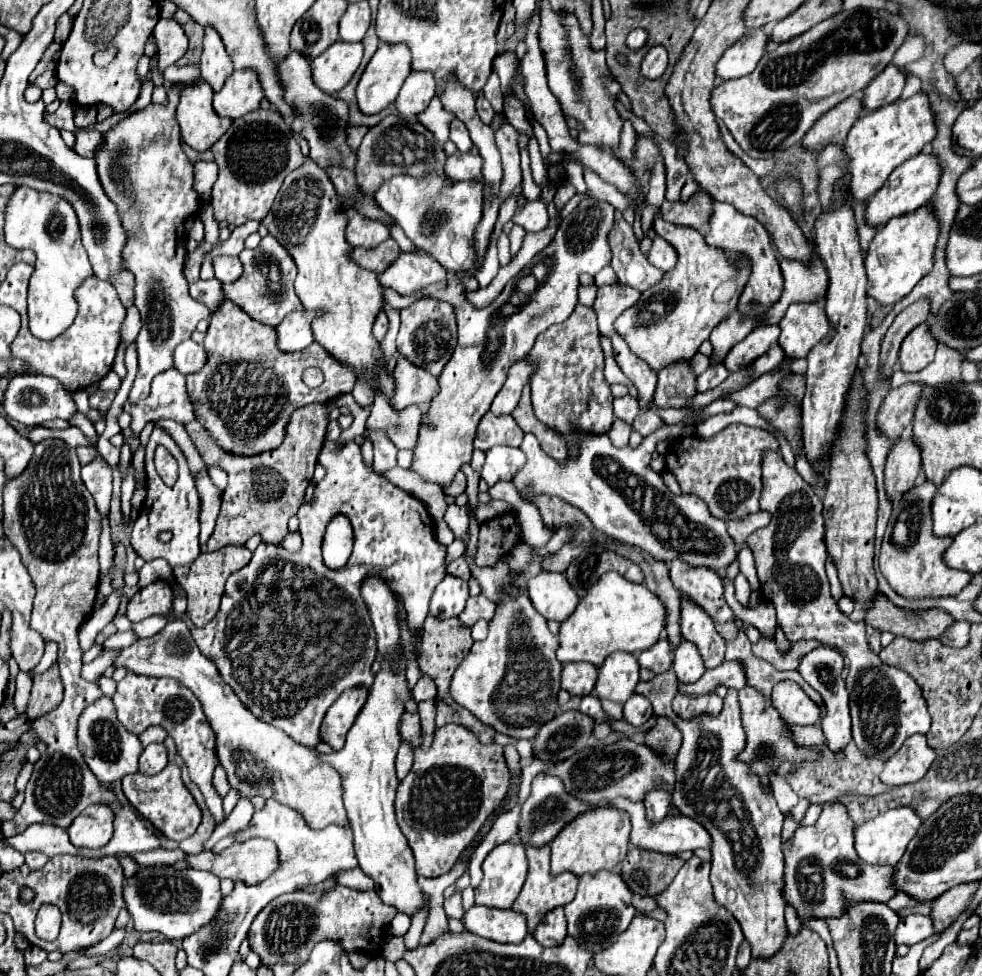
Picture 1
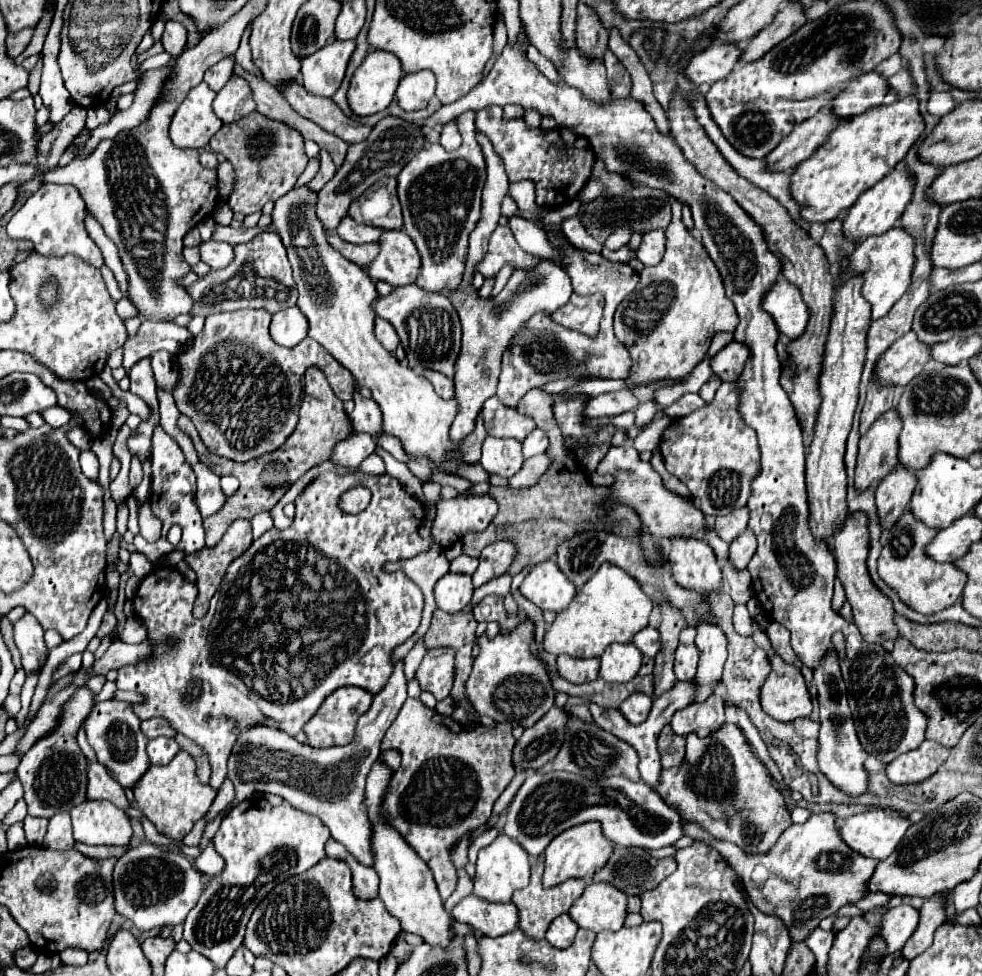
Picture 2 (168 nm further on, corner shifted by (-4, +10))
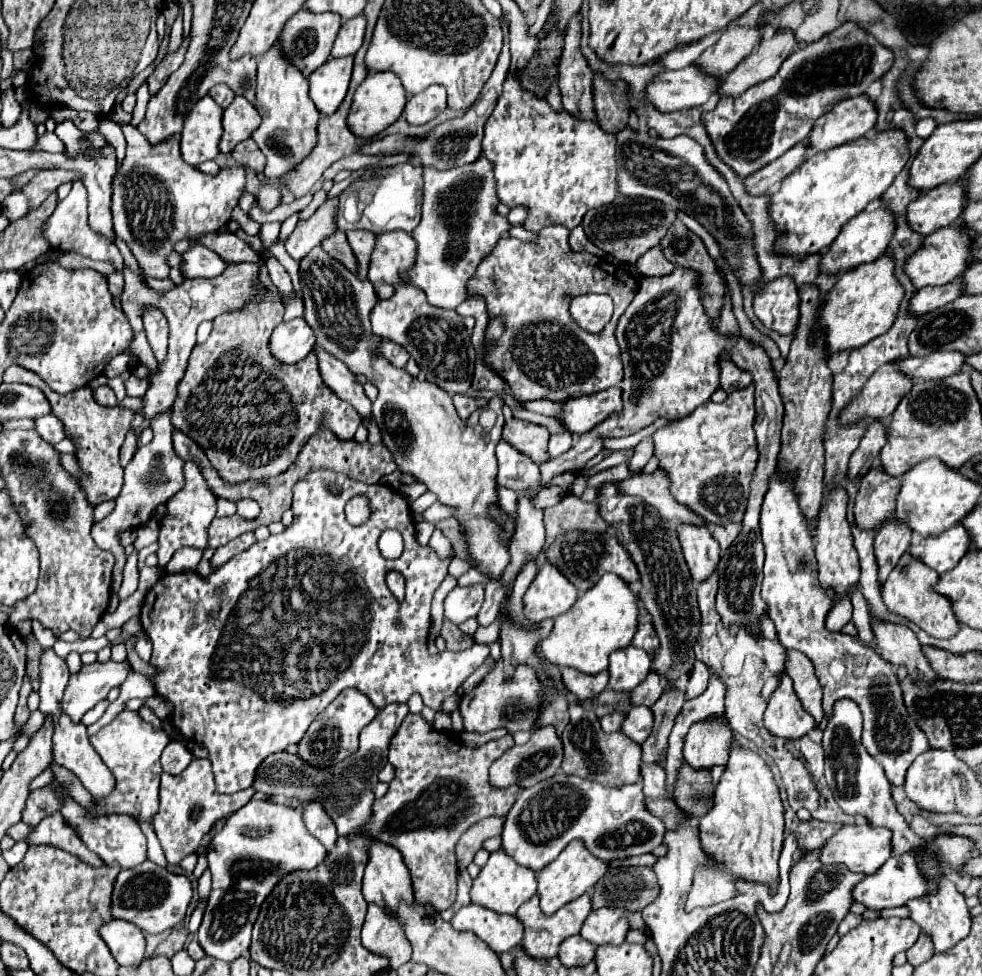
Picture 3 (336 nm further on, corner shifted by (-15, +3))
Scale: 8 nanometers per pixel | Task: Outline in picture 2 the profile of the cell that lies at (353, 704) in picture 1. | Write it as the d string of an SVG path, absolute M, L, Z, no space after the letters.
M340 687L334 693L326 697L326 701L320 705L316 715L308 721L304 727L304 733L308 735L308 743L312 747L330 747L330 745L348 745L354 737L356 721L358 717L370 707L372 693L360 687Z

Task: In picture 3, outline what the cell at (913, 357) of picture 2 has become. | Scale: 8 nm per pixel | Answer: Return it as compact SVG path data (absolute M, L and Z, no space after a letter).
M893 362L883 364L863 386L863 390L841 410L843 426L855 424L861 418L885 420L893 414L899 400L911 390L913 380L897 370Z

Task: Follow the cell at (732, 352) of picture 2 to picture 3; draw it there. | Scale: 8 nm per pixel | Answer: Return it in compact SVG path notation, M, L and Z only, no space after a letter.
M719 360L719 370L721 370L721 386L725 392L743 390L745 386L751 384L749 372L739 370L731 360Z

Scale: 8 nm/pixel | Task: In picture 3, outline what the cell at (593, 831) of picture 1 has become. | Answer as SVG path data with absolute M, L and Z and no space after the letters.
M575 840L571 842L563 852L561 856L551 862L547 868L543 868L541 872L537 872L537 896L541 900L541 910L545 916L551 916L555 914L563 904L579 898L581 894L585 894L589 888L595 886L595 882L607 872L607 862L595 858L583 842Z

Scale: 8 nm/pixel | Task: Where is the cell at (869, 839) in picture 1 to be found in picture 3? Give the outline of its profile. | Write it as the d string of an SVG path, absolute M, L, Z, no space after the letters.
M869 824L857 826L841 826L829 840L825 840L823 850L819 854L819 860L823 864L843 864L847 866L851 872L863 872L863 874L871 874L877 872L885 860L889 860L891 854L891 832L887 828L873 828Z

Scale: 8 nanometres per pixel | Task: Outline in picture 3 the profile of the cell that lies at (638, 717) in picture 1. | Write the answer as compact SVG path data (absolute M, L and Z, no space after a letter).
M647 706L631 708L631 712L625 714L625 720L621 724L621 732L637 744L645 742L645 738L651 734L651 728L653 728L653 712Z

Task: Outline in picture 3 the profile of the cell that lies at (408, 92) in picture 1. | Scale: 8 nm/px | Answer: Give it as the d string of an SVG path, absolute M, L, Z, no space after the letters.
M431 86L415 96L411 96L405 104L403 110L403 118L409 124L427 124L429 120L433 120L437 114L441 114L447 108L447 96L445 96L445 88L443 86Z

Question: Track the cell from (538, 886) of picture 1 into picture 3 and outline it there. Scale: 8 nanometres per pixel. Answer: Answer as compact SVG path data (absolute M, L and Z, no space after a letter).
M583 894L581 898L577 898L577 900L569 902L569 904L565 904L563 908L559 908L559 910L555 912L555 916L545 918L545 914L543 914L541 908L539 908L539 898L533 896L533 898L531 898L527 904L523 904L523 906L517 910L517 914L515 914L515 916L523 922L523 926L525 926L525 936L523 936L523 942L521 942L523 950L527 952L527 956L531 956L531 958L535 958L535 960L555 958L555 956L557 956L557 950L559 950L559 944L561 944L565 938L579 934L579 930L581 930L585 918L589 916L589 912L591 912L591 900L589 900L589 894Z

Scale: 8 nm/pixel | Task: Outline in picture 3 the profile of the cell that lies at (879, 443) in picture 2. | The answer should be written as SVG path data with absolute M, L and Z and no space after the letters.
M881 468L869 470L859 484L853 514L855 526L863 530L879 530L893 516L899 478L887 476Z

